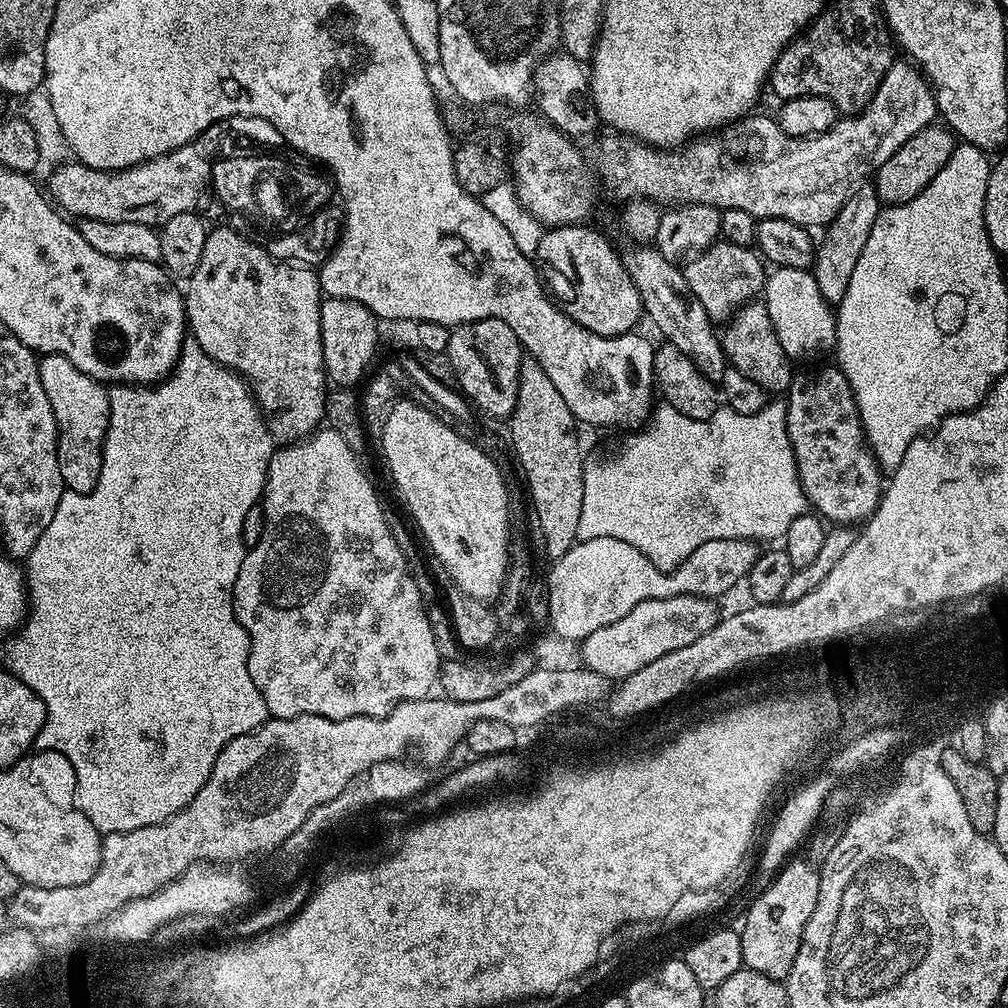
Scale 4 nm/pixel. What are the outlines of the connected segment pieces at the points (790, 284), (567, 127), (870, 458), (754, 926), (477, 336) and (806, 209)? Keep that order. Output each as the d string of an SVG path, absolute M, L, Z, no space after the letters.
M776 268L767 277L766 287L762 292L762 303L774 322L774 334L782 342L789 360L816 360L833 351L836 346L836 314L833 305L822 298L818 282L814 282L811 271L807 268Z
M553 54L536 65L532 73L534 104L537 104L539 115L558 129L562 134L571 136L573 140L583 141L583 136L592 136L602 121L596 114L592 101L590 76L585 65L567 54Z
M831 367L793 375L786 393L786 430L809 505L829 525L856 526L880 505L886 480L865 437L850 382L839 367Z
M804 858L796 859L789 859L765 892L748 904L744 928L739 929L743 967L781 982L788 979L794 958L798 958L798 946L802 946L806 922L810 922L810 914L814 914L814 906L818 906L820 873L817 865Z
M498 318L457 324L449 334L447 349L459 391L488 416L511 417L518 394L522 349L514 330Z
M904 58L893 59L890 70L886 70L886 74L882 78L882 82L878 86L878 90L874 94L874 98L870 98L870 102L863 108L860 113L845 115L837 119L834 126L828 128L824 132L819 132L815 136L791 136L782 130L779 119L768 116L756 116L757 114L749 114L741 116L739 120L733 124L726 124L719 129L718 134L705 134L697 136L688 141L687 144L665 150L662 148L654 148L650 144L643 144L641 140L635 136L625 136L623 134L608 134L604 141L600 144L600 149L596 152L596 172L600 175L600 180L620 199L620 202L627 202L637 198L654 201L657 206L675 206L677 204L705 204L706 206L714 206L721 210L726 208L737 208L738 210L746 210L746 214L755 216L757 221L765 220L766 218L786 218L795 224L801 224L806 229L816 230L816 227L824 228L835 218L838 210L842 208L848 200L848 196L854 189L865 183L878 168L885 164L887 158L894 154L914 136L929 127L937 119L936 111L936 93L932 90L932 85L924 79L923 72L916 67L915 64Z

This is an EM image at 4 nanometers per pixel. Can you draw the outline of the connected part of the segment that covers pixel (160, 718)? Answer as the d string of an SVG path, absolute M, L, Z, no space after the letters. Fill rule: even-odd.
M188 338L184 341L180 351L180 360L173 368L171 376L155 384L118 384L109 387L108 401L112 413L108 423L108 433L104 439L102 470L98 474L98 482L94 486L94 490L89 492L69 492L65 490L58 502L58 510L54 510L54 518L50 518L50 526L46 526L46 530L42 530L42 538L38 538L34 550L26 557L28 611L22 627L13 635L17 636L9 642L8 649L4 652L4 660L8 663L5 664L7 671L17 676L22 682L26 682L26 686L30 686L30 690L34 690L34 694L38 694L38 698L42 698L42 702L46 706L48 717L44 720L42 730L36 735L35 747L42 752L62 754L70 762L70 766L74 766L74 774L76 775L74 803L82 814L86 814L86 818L90 818L92 825L101 834L138 830L142 826L161 824L174 814L178 814L191 802L194 794L198 794L198 790L202 790L202 786L206 786L206 782L210 778L210 770L214 770L214 762L218 758L218 754L222 754L224 747L234 738L238 738L242 734L250 734L255 728L260 728L270 718L266 710L266 702L262 702L262 694L258 694L258 686L254 686L254 678L250 678L250 666L248 665L250 638L246 634L246 630L238 622L232 605L234 582L238 578L238 570L242 570L242 562L246 551L246 545L242 538L242 522L246 522L246 513L261 503L264 494L264 483L268 477L268 463L274 451L272 431L268 429L264 414L261 412L259 404L256 403L256 398L253 396L251 388L248 387L247 380L239 376L238 373L233 372L225 364L219 364L214 358L210 358L210 354L206 354L206 350L202 350L202 346L198 346L196 340Z

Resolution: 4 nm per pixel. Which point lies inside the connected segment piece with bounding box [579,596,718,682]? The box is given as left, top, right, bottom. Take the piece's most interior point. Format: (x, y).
(654, 627)

